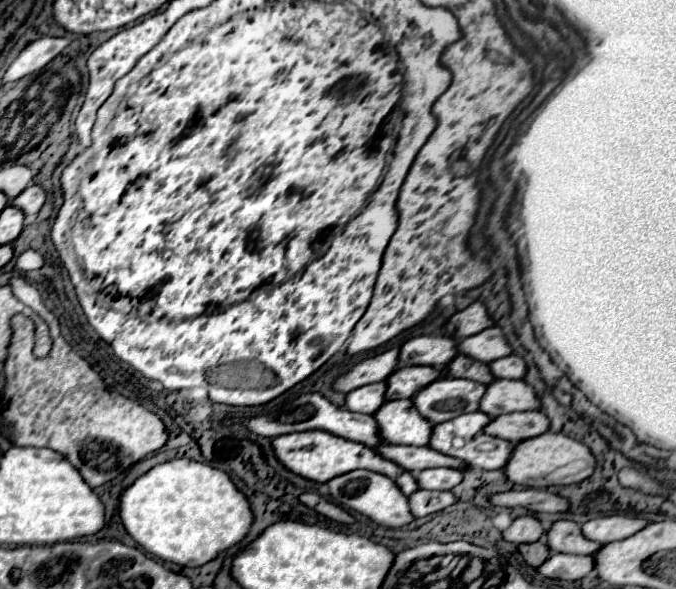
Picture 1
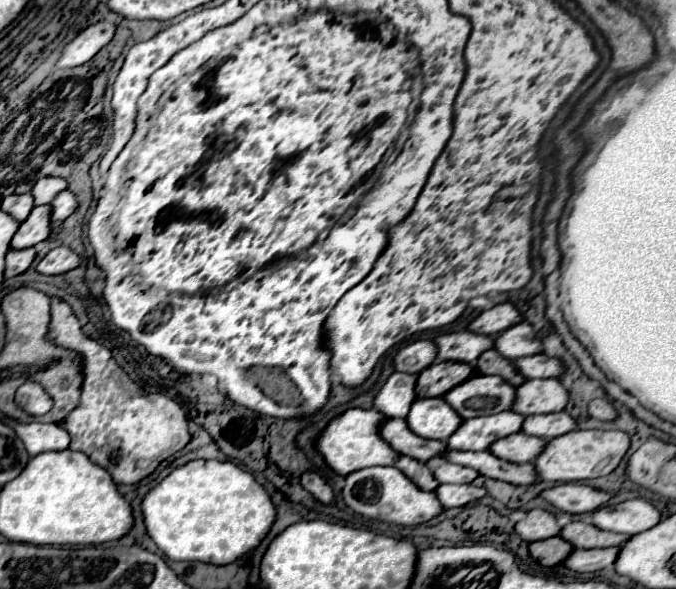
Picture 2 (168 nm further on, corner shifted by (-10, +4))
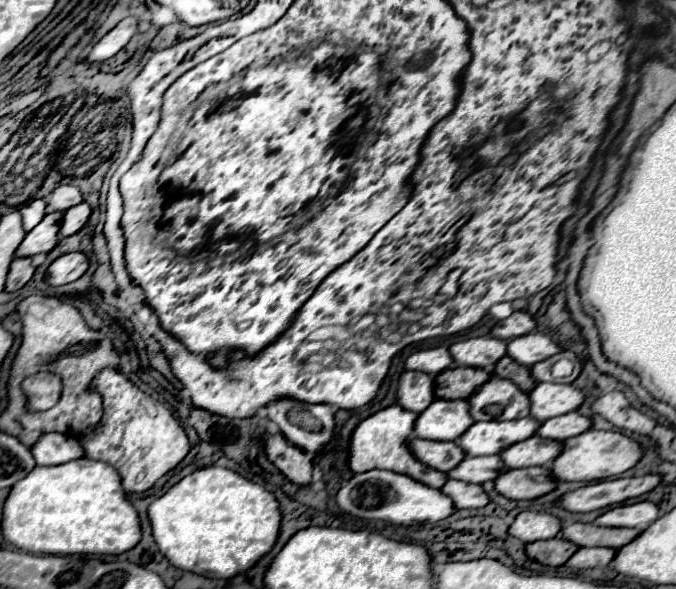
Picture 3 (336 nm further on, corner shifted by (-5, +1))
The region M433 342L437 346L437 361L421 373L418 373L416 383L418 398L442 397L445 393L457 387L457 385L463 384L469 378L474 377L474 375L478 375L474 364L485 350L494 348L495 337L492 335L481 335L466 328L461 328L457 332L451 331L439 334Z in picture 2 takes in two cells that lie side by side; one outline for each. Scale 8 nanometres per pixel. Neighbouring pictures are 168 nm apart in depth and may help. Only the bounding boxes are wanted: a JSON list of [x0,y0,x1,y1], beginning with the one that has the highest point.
[[433,328,495,364],[416,361,478,398]]

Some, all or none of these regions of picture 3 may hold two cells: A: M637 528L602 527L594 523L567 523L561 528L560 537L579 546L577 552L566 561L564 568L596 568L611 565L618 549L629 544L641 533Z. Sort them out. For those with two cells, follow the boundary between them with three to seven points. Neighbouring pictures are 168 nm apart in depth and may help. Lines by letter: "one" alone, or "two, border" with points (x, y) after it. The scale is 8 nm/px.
A: two, border (579, 548), (582, 546), (607, 546), (613, 547), (616, 550)

